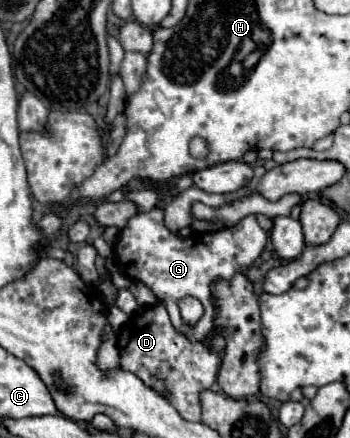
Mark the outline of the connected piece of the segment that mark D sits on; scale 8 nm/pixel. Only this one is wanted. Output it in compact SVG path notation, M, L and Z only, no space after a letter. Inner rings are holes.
M163 301L129 317L117 333L117 349L121 357L119 367L135 373L149 389L161 393L187 421L201 421L199 393L209 389L217 379L223 347L225 339L221 335L213 335L209 345L207 341L187 341L183 333L175 333Z

